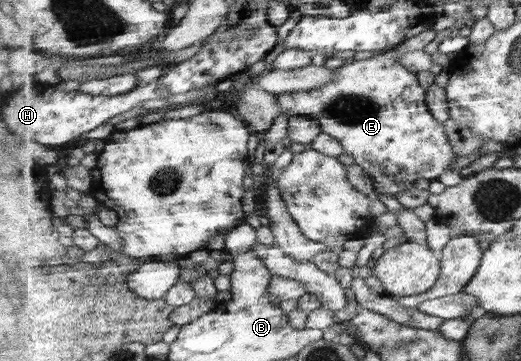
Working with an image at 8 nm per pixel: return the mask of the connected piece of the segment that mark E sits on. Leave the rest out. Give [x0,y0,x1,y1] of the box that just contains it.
[278,29,458,198]

